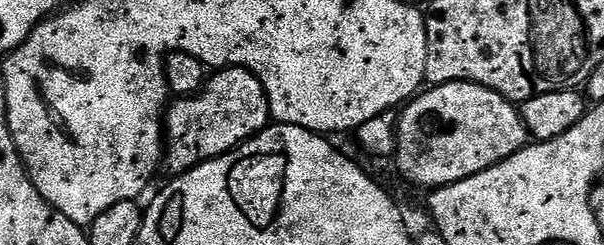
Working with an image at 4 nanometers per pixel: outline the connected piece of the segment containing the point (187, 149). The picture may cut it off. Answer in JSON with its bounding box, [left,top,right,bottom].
[165,66,271,176]

